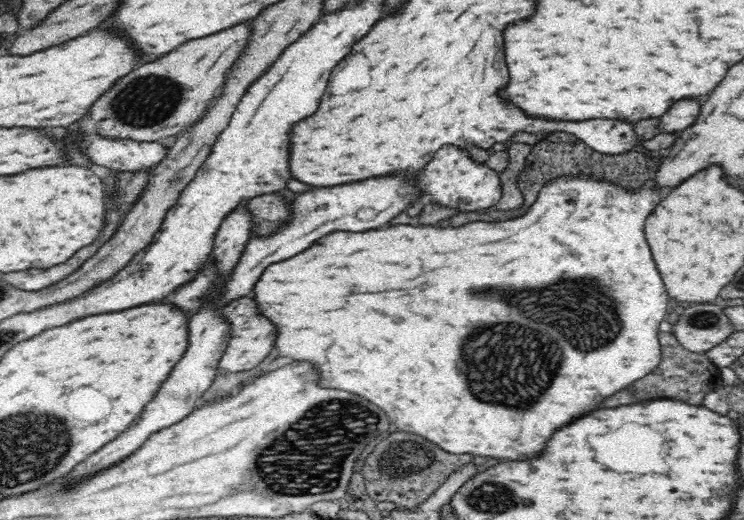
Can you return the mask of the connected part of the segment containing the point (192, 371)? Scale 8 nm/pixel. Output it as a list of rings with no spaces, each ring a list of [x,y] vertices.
[[[204,308],[200,310],[194,318],[190,318],[188,324],[188,348],[180,362],[174,366],[170,378],[164,382],[164,386],[158,390],[156,398],[144,408],[142,414],[132,423],[124,434],[120,434],[116,440],[108,442],[102,448],[99,448],[94,454],[86,457],[76,466],[74,472],[68,474],[70,480],[80,480],[82,476],[90,476],[92,472],[98,472],[102,468],[111,467],[114,462],[120,462],[120,458],[130,456],[142,446],[142,443],[154,432],[162,430],[164,426],[177,423],[196,408],[196,400],[210,388],[214,378],[218,375],[218,363],[223,358],[224,350],[227,349],[228,340],[230,340],[230,328],[218,318],[220,310],[210,310]]]

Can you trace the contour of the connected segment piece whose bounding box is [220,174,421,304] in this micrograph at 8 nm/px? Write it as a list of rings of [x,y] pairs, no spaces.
[[[392,174],[388,178],[370,178],[364,182],[352,182],[344,186],[332,186],[332,188],[314,187],[308,192],[298,193],[291,201],[292,220],[283,227],[278,227],[273,233],[249,238],[244,252],[233,268],[234,272],[229,276],[230,280],[224,288],[224,296],[220,298],[220,302],[228,304],[236,298],[248,296],[268,264],[296,256],[298,252],[310,248],[316,240],[330,234],[332,230],[364,232],[370,228],[384,226],[394,216],[406,211],[415,198],[420,197],[418,192],[421,190],[418,187],[416,178],[406,180],[404,174]]]

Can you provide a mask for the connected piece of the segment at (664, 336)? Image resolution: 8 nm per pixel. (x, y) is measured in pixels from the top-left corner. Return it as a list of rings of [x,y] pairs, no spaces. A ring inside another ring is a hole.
[[[663,326],[659,330],[659,343],[661,344],[661,362],[655,367],[652,374],[642,378],[642,382],[634,382],[628,386],[630,392],[634,392],[636,398],[648,400],[648,396],[640,396],[640,392],[650,392],[652,386],[662,386],[668,392],[662,392],[662,398],[678,398],[682,402],[696,402],[696,406],[702,406],[704,395],[712,390],[716,390],[722,385],[722,375],[720,369],[709,361],[709,358],[701,353],[691,353],[682,348],[673,333],[673,326]]]

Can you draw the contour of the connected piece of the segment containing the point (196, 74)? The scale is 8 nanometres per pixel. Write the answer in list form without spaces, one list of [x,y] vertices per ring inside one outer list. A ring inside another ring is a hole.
[[[251,20],[244,21],[242,26],[186,42],[184,46],[172,50],[172,54],[132,69],[120,77],[90,108],[97,133],[112,139],[156,142],[160,138],[176,136],[188,130],[204,116],[219,95],[228,70],[240,57],[250,32]]]

